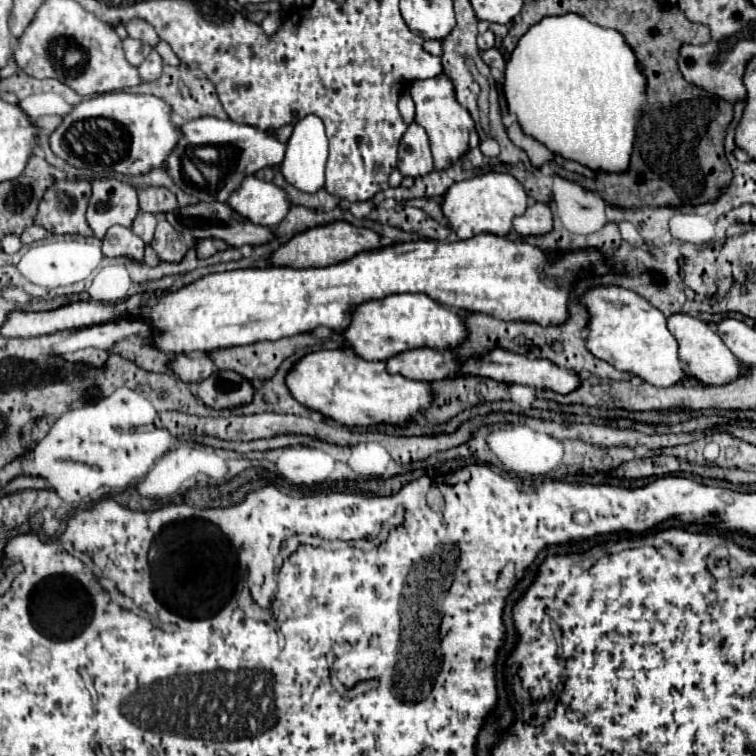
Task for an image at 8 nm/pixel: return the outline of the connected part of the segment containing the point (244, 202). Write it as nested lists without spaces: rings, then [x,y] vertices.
[[[248,175],[240,187],[230,193],[228,205],[254,225],[264,227],[276,227],[290,209],[290,201],[280,187],[260,181],[254,175]]]

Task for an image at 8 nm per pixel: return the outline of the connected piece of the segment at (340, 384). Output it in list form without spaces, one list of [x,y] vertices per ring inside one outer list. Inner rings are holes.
[[[344,349],[306,353],[294,363],[292,373],[288,373],[288,389],[292,389],[292,397],[296,397],[300,405],[348,427],[368,427],[376,423],[402,425],[432,403],[430,383],[390,375],[384,361],[364,361]]]

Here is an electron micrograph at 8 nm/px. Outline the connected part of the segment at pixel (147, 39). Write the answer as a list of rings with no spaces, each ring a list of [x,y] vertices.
[[[130,19],[130,21],[126,23],[126,31],[128,31],[130,37],[140,39],[140,41],[152,45],[152,47],[160,41],[158,35],[156,35],[156,31],[154,31],[154,27],[152,27],[150,23],[146,23],[144,19]]]

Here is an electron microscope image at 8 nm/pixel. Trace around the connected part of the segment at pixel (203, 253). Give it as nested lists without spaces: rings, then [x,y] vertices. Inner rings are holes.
[[[200,239],[198,245],[196,245],[196,251],[198,251],[198,257],[210,257],[210,255],[214,255],[218,249],[216,249],[214,241],[210,241],[210,239]]]

